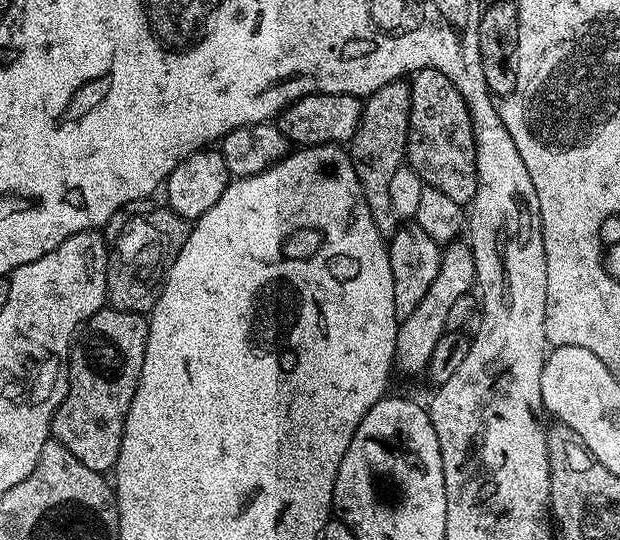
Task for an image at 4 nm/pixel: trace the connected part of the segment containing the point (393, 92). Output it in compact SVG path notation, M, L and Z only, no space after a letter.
M402 78L395 82L387 82L387 86L364 97L361 121L353 139L347 144L349 157L353 160L355 174L359 178L361 193L371 210L371 218L379 234L386 238L392 238L399 227L395 206L391 206L391 177L397 168L406 163L405 147L411 118L409 86L410 81Z

